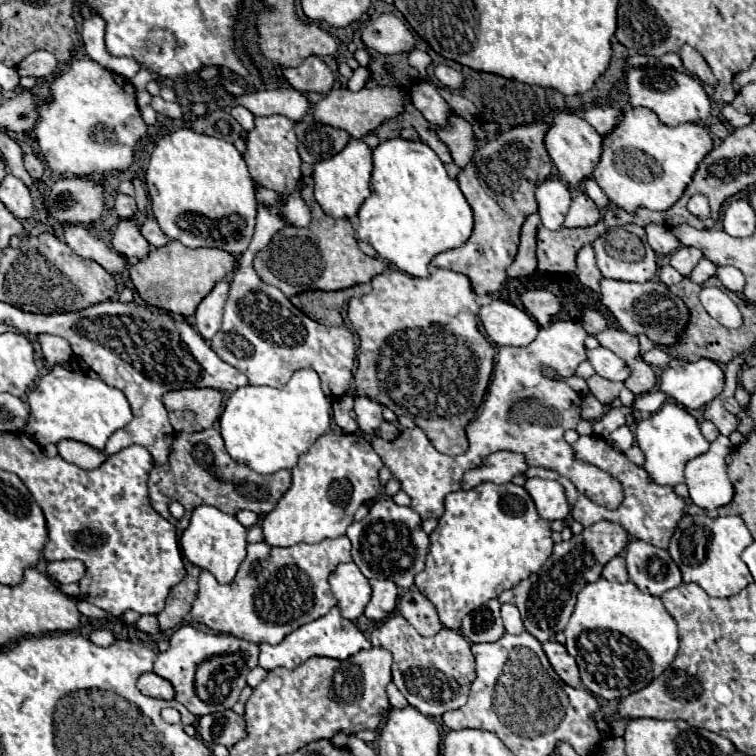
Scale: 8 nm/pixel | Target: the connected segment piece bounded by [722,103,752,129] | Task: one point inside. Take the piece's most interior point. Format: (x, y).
(733, 118)

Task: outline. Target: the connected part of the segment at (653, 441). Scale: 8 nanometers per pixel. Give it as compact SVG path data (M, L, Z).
M666 403L650 419L644 419L638 423L636 445L644 453L642 469L648 473L652 483L668 485L668 487L682 483L684 481L684 465L690 459L706 453L710 447L710 443L700 433L698 421L688 411L684 411L684 407L680 407L676 403Z

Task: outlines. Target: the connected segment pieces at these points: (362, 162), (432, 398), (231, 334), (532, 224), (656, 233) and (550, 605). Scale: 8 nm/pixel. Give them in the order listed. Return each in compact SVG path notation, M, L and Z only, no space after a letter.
M350 141L344 151L334 155L328 161L320 161L314 165L314 197L320 203L322 211L330 217L350 219L358 213L360 205L370 197L370 171L372 171L372 155L364 141Z
M432 269L432 275L420 279L420 277L410 277L402 271L386 271L386 273L380 273L376 275L372 281L372 291L364 297L356 297L356 299L350 299L348 303L348 319L354 327L354 331L358 333L360 337L360 349L358 349L358 369L356 369L356 375L354 375L354 395L362 395L362 397L368 397L384 407L388 407L390 411L394 411L398 417L408 417L412 419L430 439L430 443L444 455L462 455L466 449L468 449L468 439L466 439L466 425L474 419L474 415L478 413L482 401L484 401L484 395L486 395L486 389L490 384L490 375L492 375L492 367L494 367L494 347L489 341L486 341L482 337L482 333L478 331L478 303L476 303L476 295L474 291L470 289L470 281L468 277L456 273L456 271L450 271L450 269Z
M300 183L300 187L296 189L296 193L292 195L286 195L284 197L284 207L278 209L278 201L280 197L274 193L274 191L268 191L264 187L256 189L256 199L260 201L260 207L258 207L258 217L256 217L256 229L254 229L254 237L252 237L252 243L248 247L248 251L242 255L240 259L240 265L238 269L234 271L232 275L232 287L230 287L230 297L226 301L226 307L224 307L224 321L222 321L222 329L210 339L210 347L216 351L216 355L236 367L238 371L242 371L246 377L248 377L248 383L250 385L268 385L268 387L284 387L292 373L298 371L298 369L314 369L322 381L322 391L326 397L330 399L336 399L336 397L342 397L348 389L350 389L350 383L352 383L352 371L354 371L354 361L356 361L356 343L354 343L354 335L350 329L346 327L324 327L316 321L312 321L310 317L306 317L300 309L292 307L290 299L276 287L272 285L266 285L258 275L256 271L252 271L252 259L254 255L264 249L272 235L280 229L286 227L284 219L278 215L278 211L286 211L286 217L292 221L292 225L296 227L306 227L308 225L308 219L310 219L310 211L306 207L306 203L302 201L300 197L300 189L304 187L304 183Z
M528 215L522 231L520 231L520 245L514 263L508 267L508 277L528 277L536 271L536 229L538 229L540 217Z
M650 223L646 227L646 233L648 233L648 245L658 253L658 255L672 255L678 247L680 247L680 241L672 235L672 231L664 225L656 225L656 223Z
M598 521L590 527L584 527L580 535L572 535L570 541L562 541L558 545L554 545L552 549L552 555L546 559L544 567L536 573L536 575L530 575L524 583L518 583L512 591L504 591L504 595L500 595L500 603L512 603L518 607L520 615L522 615L522 621L524 621L524 627L530 635L534 635L538 641L548 641L552 639L558 631L564 631L566 625L568 625L568 619L574 611L574 605L576 605L576 595L582 591L582 587L586 583L594 583L600 579L602 575L602 569L604 565L614 557L614 555L620 555L628 545L628 533L624 531L622 525L618 523L612 523L612 521Z

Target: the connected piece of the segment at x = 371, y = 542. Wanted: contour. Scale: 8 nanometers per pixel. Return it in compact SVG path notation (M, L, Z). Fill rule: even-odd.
M376 499L370 505L370 513L362 521L354 521L346 537L352 541L352 561L364 573L364 577L372 579L388 579L402 589L410 589L414 585L416 573L424 569L424 557L428 553L428 533L422 529L420 515L410 507L400 507L392 499Z

